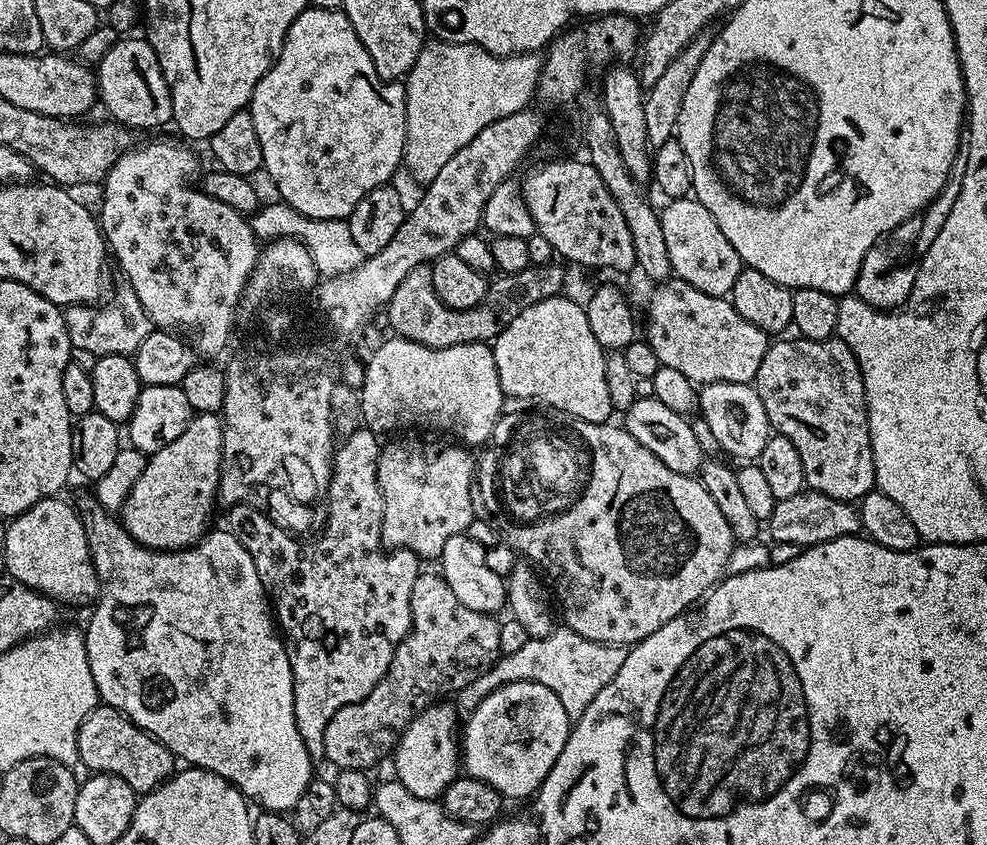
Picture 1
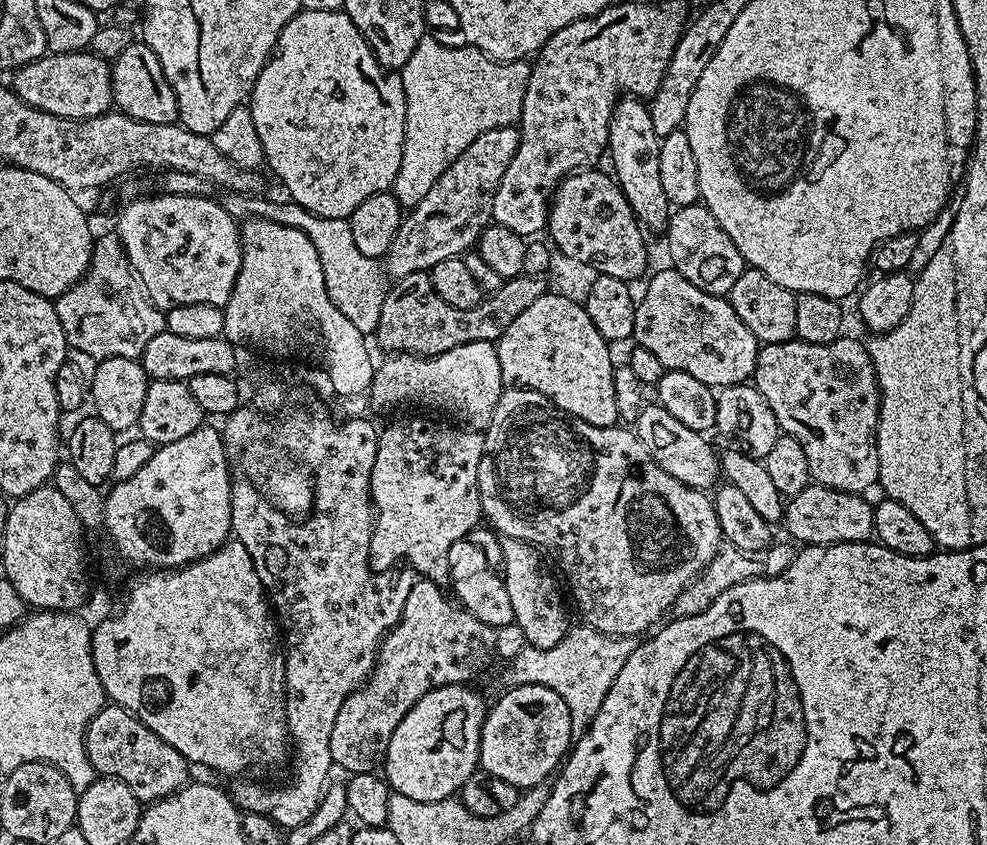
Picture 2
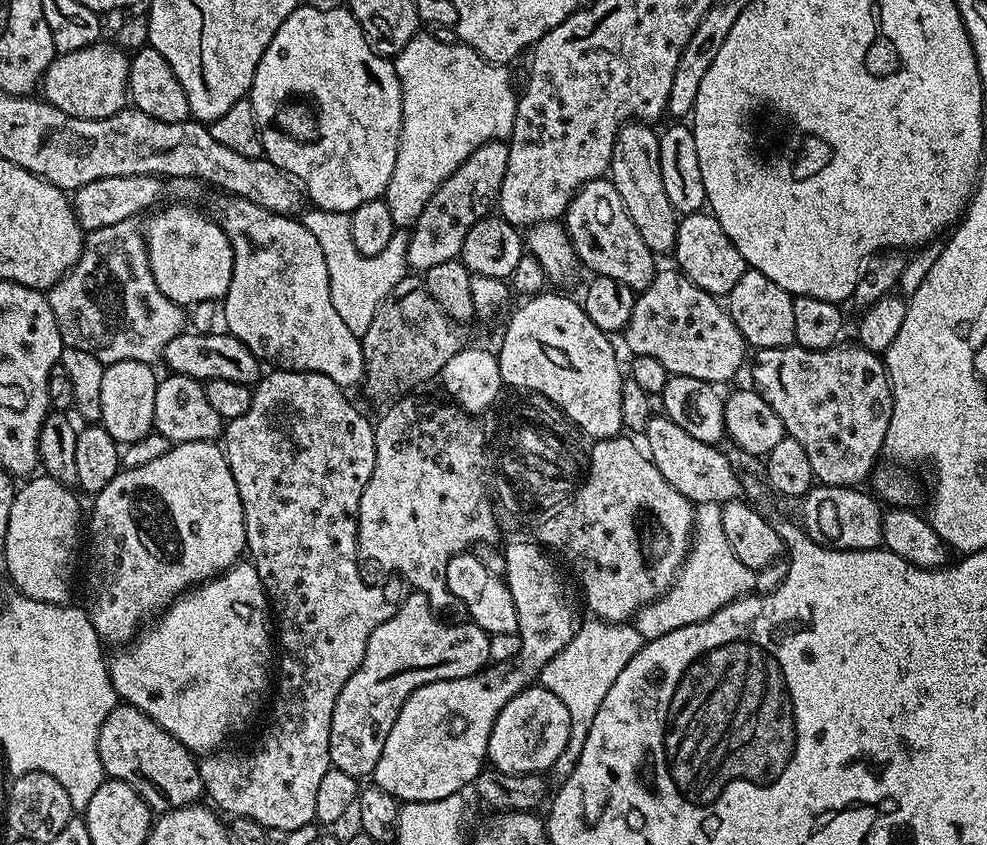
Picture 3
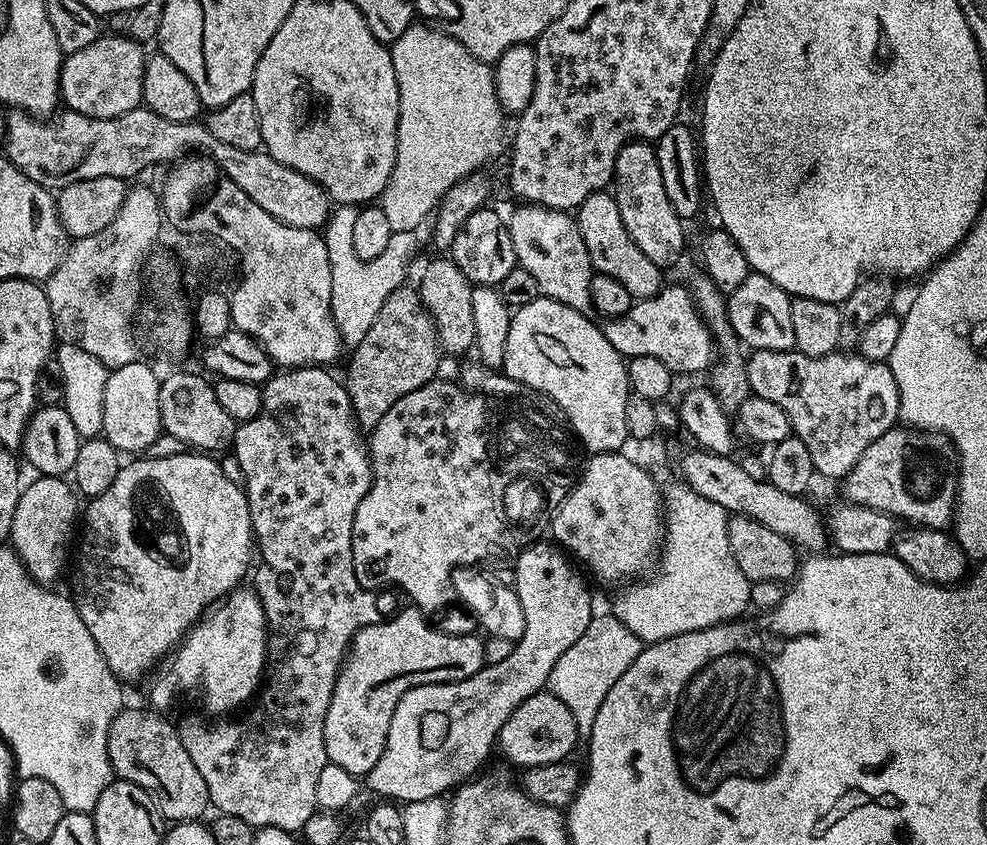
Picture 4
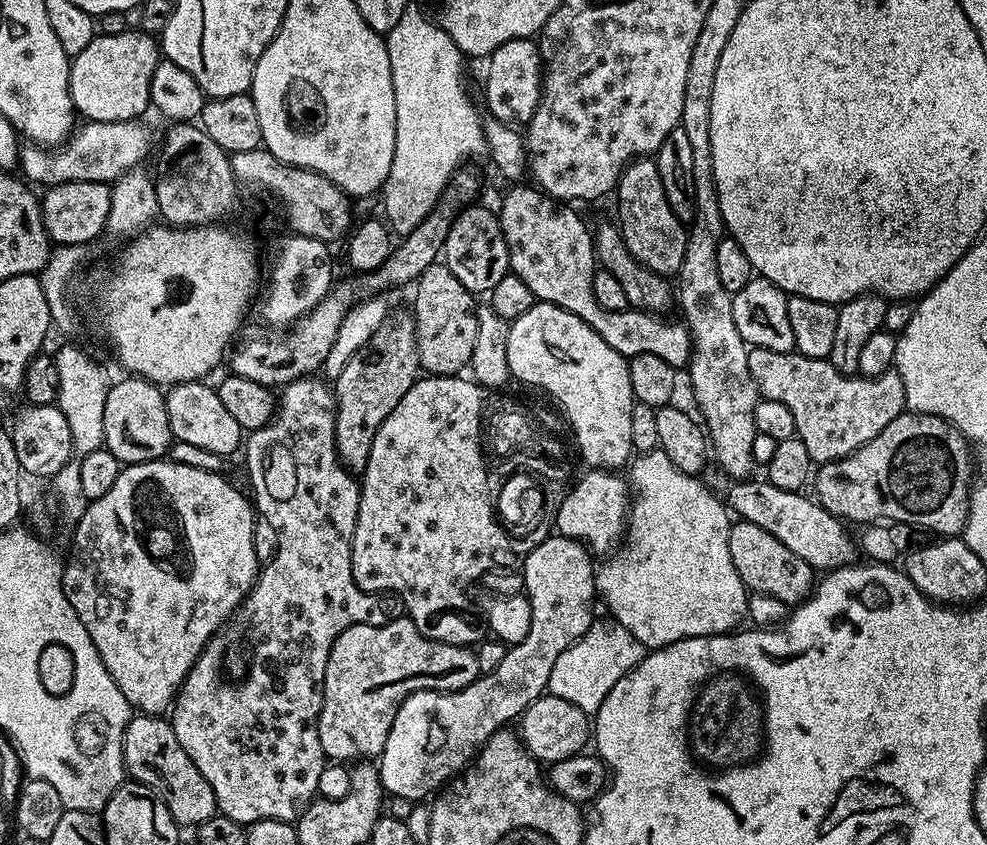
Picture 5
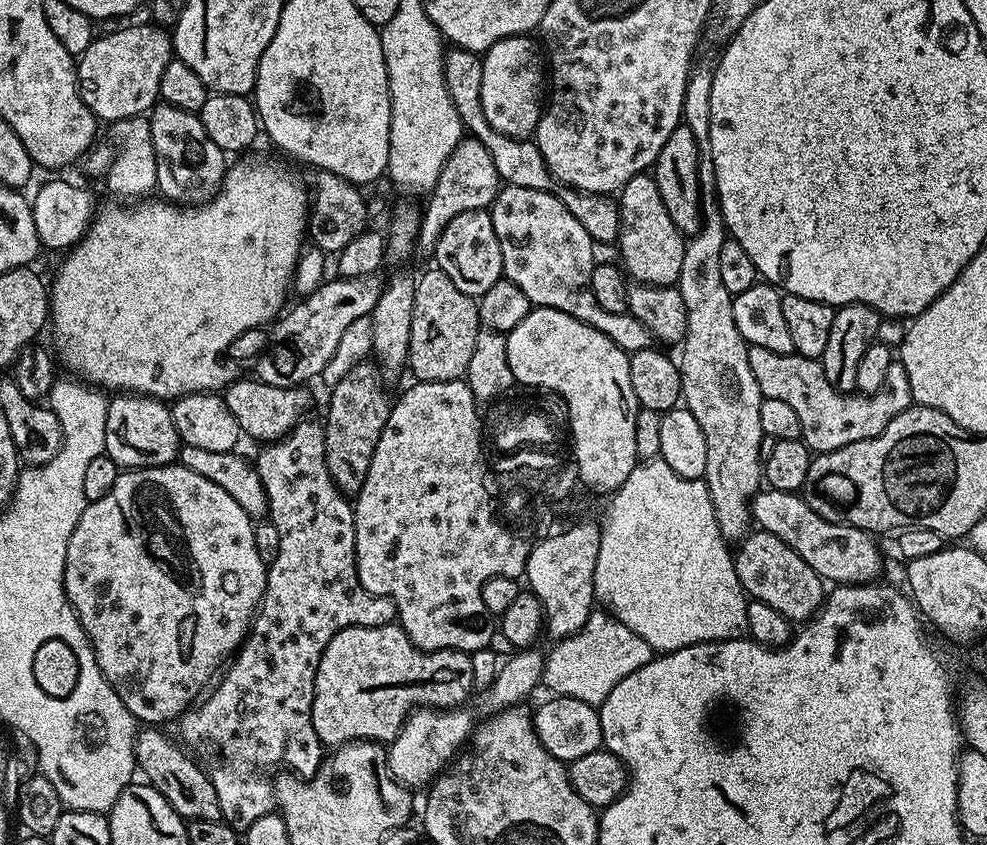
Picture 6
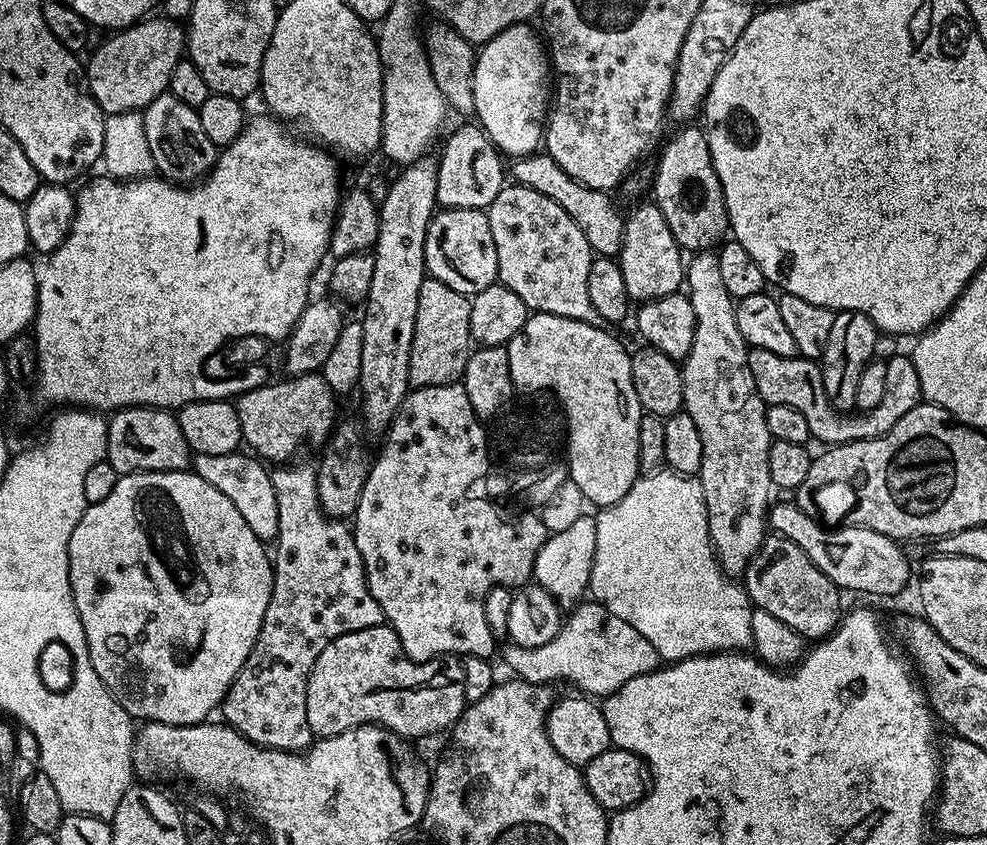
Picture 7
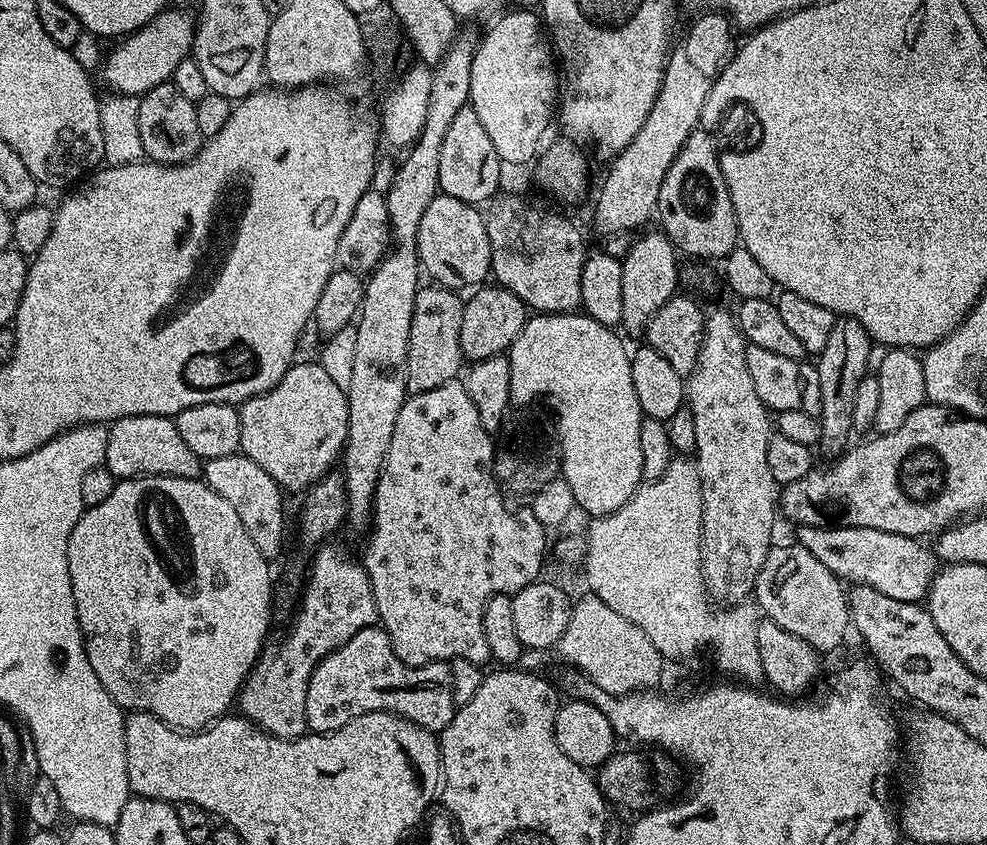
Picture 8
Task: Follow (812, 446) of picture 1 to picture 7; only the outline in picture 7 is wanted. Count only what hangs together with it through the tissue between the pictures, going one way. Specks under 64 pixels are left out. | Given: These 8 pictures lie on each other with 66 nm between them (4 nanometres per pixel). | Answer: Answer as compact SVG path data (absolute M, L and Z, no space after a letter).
M749 348L748 365L750 374L754 374L754 386L758 394L764 399L765 405L794 406L802 418L806 418L808 435L813 441L821 440L821 445L845 444L855 440L873 440L904 417L909 410L914 410L916 404L921 403L918 370L914 370L914 362L904 354L897 354L887 361L886 394L882 394L882 402L874 406L869 412L859 414L845 414L840 412L826 398L826 390L822 386L820 365L815 360L806 360L797 354L794 356L779 356L770 354L770 350Z

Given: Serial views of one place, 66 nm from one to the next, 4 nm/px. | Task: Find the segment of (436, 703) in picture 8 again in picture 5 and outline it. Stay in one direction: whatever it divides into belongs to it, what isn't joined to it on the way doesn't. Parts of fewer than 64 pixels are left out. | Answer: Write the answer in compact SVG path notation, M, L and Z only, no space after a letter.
M388 618L382 624L353 622L349 628L342 630L342 634L338 634L330 650L330 658L326 662L322 685L322 710L316 723L325 757L329 761L355 761L357 758L379 757L380 751L386 746L394 714L398 714L407 696L415 692L453 692L470 686L470 682L474 682L479 675L481 670L478 658L471 647L434 642L423 636L412 620Z

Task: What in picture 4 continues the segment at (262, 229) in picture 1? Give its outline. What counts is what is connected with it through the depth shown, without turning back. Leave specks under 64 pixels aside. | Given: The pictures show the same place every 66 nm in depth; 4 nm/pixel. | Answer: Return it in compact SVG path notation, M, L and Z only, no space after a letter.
M341 204L333 207L332 215L322 229L326 250L330 254L330 282L332 283L332 316L336 324L368 324L374 326L382 302L390 298L395 288L405 283L404 275L408 272L408 259L419 246L416 232L394 232L386 250L378 258L363 260L354 254L354 221L360 208L355 204Z

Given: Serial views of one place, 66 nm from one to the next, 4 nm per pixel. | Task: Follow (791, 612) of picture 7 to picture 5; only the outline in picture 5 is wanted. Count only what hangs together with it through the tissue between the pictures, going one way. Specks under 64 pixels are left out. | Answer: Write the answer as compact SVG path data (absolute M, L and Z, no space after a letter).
M737 519L729 527L730 558L734 558L734 570L738 570L738 578L742 578L744 587L749 593L761 592L770 594L770 598L778 598L778 602L795 606L812 595L814 587L814 569L798 554L794 554L774 534L766 534L762 526L754 526L754 522Z

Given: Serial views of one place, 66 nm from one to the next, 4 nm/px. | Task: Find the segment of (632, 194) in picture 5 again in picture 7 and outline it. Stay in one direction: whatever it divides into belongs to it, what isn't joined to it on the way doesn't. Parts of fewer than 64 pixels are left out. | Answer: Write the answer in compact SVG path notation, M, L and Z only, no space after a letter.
M655 202L640 204L622 224L623 244L618 259L622 279L626 281L626 294L629 301L643 302L666 298L681 291L686 284L686 256L679 242L670 234L666 218Z

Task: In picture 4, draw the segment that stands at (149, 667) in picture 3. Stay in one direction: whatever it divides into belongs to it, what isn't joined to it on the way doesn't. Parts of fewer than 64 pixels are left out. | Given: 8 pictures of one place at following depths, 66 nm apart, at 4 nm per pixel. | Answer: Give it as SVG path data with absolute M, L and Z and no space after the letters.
M248 586L235 588L228 593L223 602L205 612L199 621L189 628L183 640L160 661L147 681L147 684L149 683L147 703L153 709L168 710L164 708L170 707L183 692L200 691L210 711L220 712L216 714L235 713L232 711L239 704L247 705L261 687L268 659L268 633L268 619L264 616L260 595Z

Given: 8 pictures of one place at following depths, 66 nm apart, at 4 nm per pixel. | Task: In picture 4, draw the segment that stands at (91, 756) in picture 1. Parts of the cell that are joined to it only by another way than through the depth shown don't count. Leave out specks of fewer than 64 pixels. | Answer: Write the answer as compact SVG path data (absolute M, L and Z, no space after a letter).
M125 707L110 726L108 757L112 771L119 779L134 782L134 786L150 793L165 821L199 821L203 817L200 815L210 808L206 781L202 774L198 774L190 754L186 754L186 746L182 746L177 725L172 725L164 717L167 715L151 707L143 707Z

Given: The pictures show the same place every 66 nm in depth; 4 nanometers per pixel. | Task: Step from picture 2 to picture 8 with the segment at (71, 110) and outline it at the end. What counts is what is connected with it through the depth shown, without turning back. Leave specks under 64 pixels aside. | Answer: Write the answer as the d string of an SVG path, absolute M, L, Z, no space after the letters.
M169 6L153 20L146 22L138 31L125 35L124 40L102 60L104 80L113 93L122 96L143 97L154 86L171 81L178 62L192 56L192 43L196 41L197 17L180 8Z

